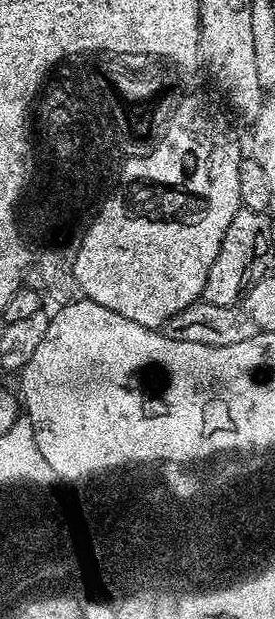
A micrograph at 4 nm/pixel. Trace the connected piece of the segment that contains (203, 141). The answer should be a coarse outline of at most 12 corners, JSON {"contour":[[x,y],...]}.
{"contour":[[209,98],[126,167],[76,257],[83,296],[161,328],[202,299],[242,206]]}

